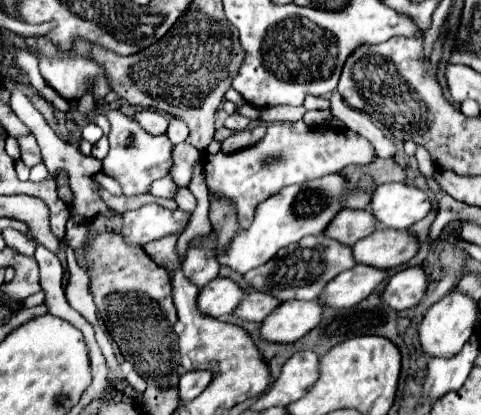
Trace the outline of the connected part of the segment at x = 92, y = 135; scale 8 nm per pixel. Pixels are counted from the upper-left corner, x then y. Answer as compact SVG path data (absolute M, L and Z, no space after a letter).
M94 122L88 124L88 126L84 126L84 130L82 130L82 138L88 140L90 144L96 144L96 142L102 138L102 130L100 130L100 126L96 126Z

